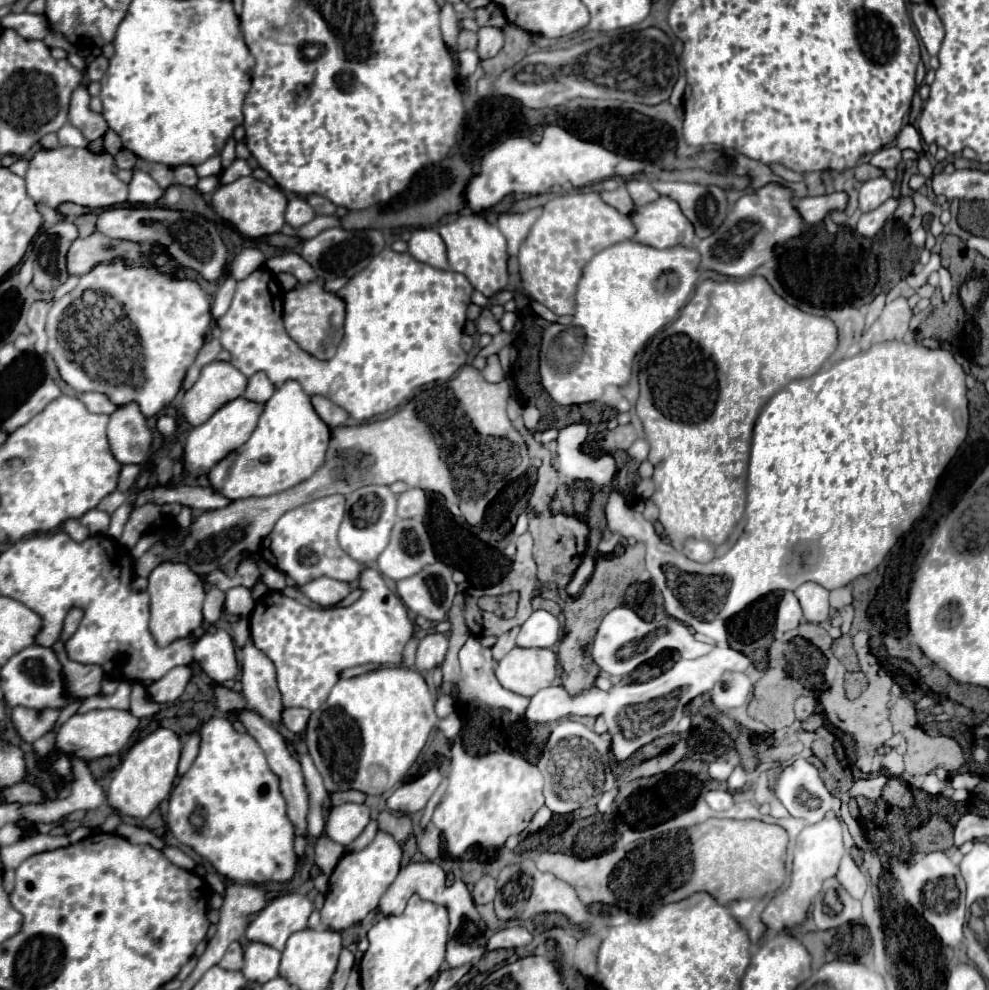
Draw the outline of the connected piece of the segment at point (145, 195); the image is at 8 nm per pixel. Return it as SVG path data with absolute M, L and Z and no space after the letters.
M133 169L133 177L129 181L129 203L153 205L161 195L163 195L163 189L151 179L149 173L141 169Z

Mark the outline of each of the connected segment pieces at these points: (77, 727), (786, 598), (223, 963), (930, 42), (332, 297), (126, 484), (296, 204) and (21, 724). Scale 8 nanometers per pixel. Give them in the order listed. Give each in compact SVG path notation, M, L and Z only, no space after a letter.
M97 709L97 711L89 711L85 715L73 715L65 725L61 725L55 747L65 751L67 755L75 755L85 761L99 759L105 755L119 753L127 745L127 741L131 739L131 735L137 727L139 727L139 719L133 717L129 711Z
M787 591L779 603L777 631L791 631L801 623L801 619L803 619L803 611L799 607L799 601L791 591Z
M237 941L229 945L225 957L219 961L219 967L231 969L231 971L237 971L237 969L243 967L243 949L241 949L241 945Z
M925 3L911 5L911 17L913 17L913 23L915 23L919 37L923 39L929 55L937 55L943 35L945 35L945 29L943 29L941 19L937 17L935 7L925 5Z
M309 281L287 291L283 305L283 323L291 339L295 339L307 353L319 359L331 359L343 337L345 301L337 293L325 293L321 281Z
M123 465L121 475L119 475L119 491L127 493L135 485L141 469L143 469L141 465Z
M293 197L287 205L287 213L285 213L285 221L293 227L299 229L305 223L309 223L311 219L315 219L315 211L313 207L307 203L305 197Z
M15 707L11 713L11 721L17 729L17 735L25 743L35 743L39 737L43 737L57 721L59 711L55 709L27 709L27 707Z

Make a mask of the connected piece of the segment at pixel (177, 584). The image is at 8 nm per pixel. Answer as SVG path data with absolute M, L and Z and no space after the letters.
M161 563L149 575L147 593L151 599L149 631L159 647L167 647L175 639L189 637L203 623L201 607L205 599L205 585L203 579L195 575L189 567L183 567L183 563Z

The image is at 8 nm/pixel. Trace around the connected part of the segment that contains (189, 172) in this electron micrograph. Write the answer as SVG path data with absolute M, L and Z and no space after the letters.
M179 165L179 167L175 167L173 171L175 171L175 179L177 179L179 185L195 187L197 181L199 181L199 177L197 177L197 173L195 173L195 167L191 167L191 165Z

